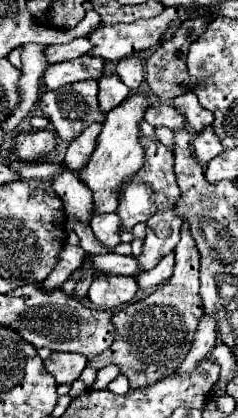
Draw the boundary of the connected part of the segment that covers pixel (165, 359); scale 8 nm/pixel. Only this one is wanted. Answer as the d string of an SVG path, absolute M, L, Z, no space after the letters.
M181 228L181 240L175 248L175 272L173 276L163 284L163 288L155 290L153 294L149 294L145 300L127 304L123 310L119 310L111 320L113 328L115 328L115 340L113 344L97 354L93 360L87 362L87 366L91 368L103 368L107 364L115 364L121 368L121 374L127 376L131 388L141 388L141 386L149 386L159 382L161 378L173 374L179 364L185 360L187 352L189 352L189 344L193 342L193 336L197 332L197 320L201 318L203 312L203 304L201 304L201 296L199 296L199 252L193 244L193 238L189 236L189 228Z

